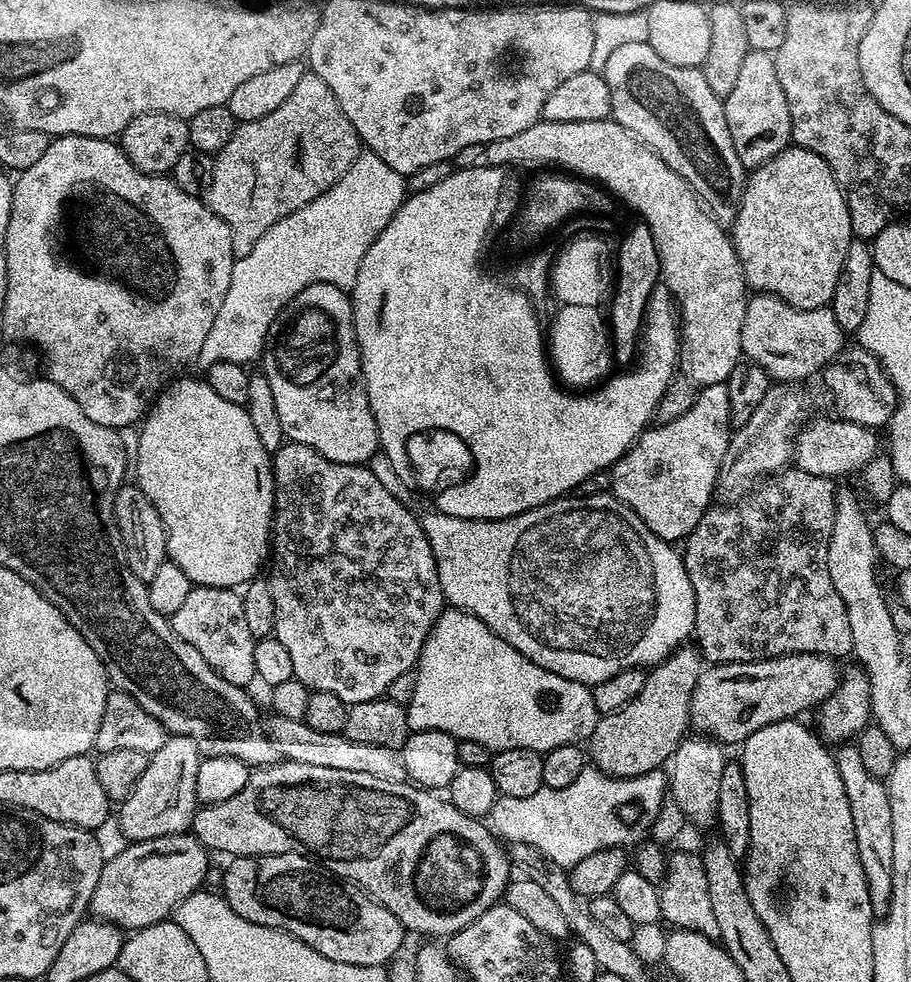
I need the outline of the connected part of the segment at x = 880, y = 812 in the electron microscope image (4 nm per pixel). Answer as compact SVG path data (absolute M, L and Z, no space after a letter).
M848 742L837 747L834 755L842 786L846 786L850 818L853 819L855 842L858 845L858 858L861 859L870 892L871 908L873 913L883 914L888 911L889 900L893 894L894 868L894 826L887 785L884 780L874 778L874 774L866 770L862 763L862 754L858 754L855 743Z

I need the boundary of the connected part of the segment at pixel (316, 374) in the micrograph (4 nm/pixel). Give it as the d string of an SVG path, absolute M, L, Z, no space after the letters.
M315 284L306 286L278 313L270 326L262 357L262 375L270 382L278 422L291 443L310 446L330 462L357 463L356 448L380 448L380 435L370 410L360 365L360 347L352 321L352 301L349 293L338 286Z

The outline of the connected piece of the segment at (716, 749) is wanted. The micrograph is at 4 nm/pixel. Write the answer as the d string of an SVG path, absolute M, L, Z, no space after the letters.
M705 736L693 737L685 737L669 761L668 788L671 803L676 804L685 818L691 823L693 820L700 828L708 828L716 824L719 783L728 760L722 744Z

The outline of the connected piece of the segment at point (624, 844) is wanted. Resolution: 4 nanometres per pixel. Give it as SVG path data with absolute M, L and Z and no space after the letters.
M586 766L582 774L578 774L578 779L562 790L543 787L532 797L526 798L497 795L486 820L497 837L505 841L508 839L512 844L534 846L545 861L568 870L573 864L582 862L582 858L597 852L599 848L627 849L641 843L651 833L652 824L665 803L666 776L663 771L657 770L650 774L619 780L600 772L595 766Z

